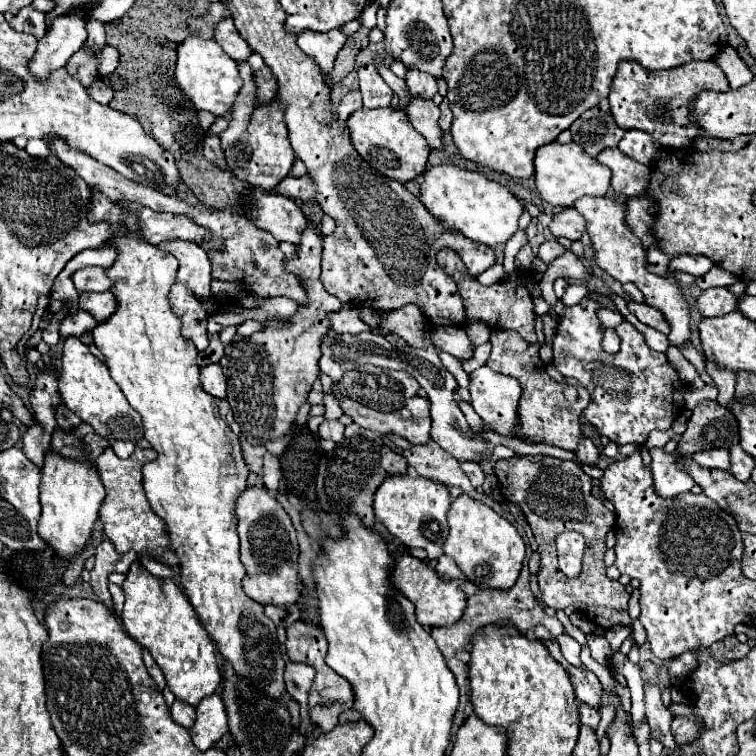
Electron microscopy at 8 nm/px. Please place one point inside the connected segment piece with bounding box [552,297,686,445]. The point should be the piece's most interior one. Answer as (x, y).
(635, 391)

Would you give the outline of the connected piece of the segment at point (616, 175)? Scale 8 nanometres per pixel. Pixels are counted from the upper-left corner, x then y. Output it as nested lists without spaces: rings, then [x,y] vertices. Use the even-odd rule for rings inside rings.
[[[618,147],[604,149],[604,153],[600,153],[596,159],[612,169],[612,187],[616,193],[624,197],[636,197],[648,187],[652,173],[650,167],[632,161],[630,157],[624,157]]]

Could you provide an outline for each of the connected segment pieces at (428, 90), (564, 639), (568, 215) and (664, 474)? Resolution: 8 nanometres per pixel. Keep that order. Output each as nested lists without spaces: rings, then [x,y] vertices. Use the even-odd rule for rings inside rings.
[[[408,69],[408,75],[406,75],[406,85],[410,89],[410,93],[414,97],[428,97],[432,99],[436,95],[436,79],[428,73],[422,73],[418,69]]]
[[[562,633],[556,641],[558,641],[558,645],[560,645],[560,651],[562,651],[564,659],[566,659],[568,663],[580,667],[580,665],[582,665],[582,661],[580,661],[580,645],[578,645],[568,633]]]
[[[574,207],[562,209],[552,217],[550,233],[555,238],[565,237],[571,241],[579,240],[586,231],[586,221]]]
[[[652,449],[652,475],[654,487],[660,497],[676,497],[678,493],[690,491],[694,487],[694,479],[682,469],[678,463],[684,459],[682,453],[666,453],[664,449]]]

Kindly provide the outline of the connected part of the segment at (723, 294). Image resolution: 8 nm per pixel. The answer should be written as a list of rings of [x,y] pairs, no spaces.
[[[714,287],[706,289],[696,303],[702,317],[716,317],[734,311],[738,307],[738,297],[730,293],[726,287]]]

